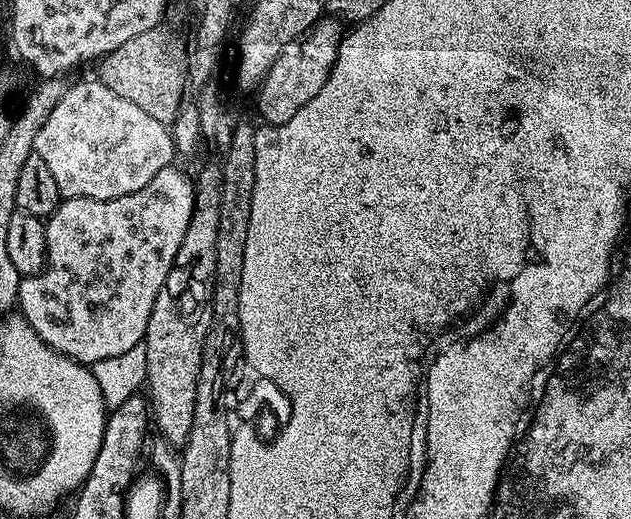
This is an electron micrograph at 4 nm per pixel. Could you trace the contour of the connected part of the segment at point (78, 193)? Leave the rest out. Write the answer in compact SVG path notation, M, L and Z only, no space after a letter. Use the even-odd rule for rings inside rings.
M99 78L84 80L65 91L58 106L50 110L50 118L46 118L42 130L38 130L34 152L46 162L54 182L58 182L61 197L95 200L109 200L142 190L158 170L169 167L174 160L171 131L158 118L150 118L146 110L134 106L134 102L126 102L126 98L114 94Z

